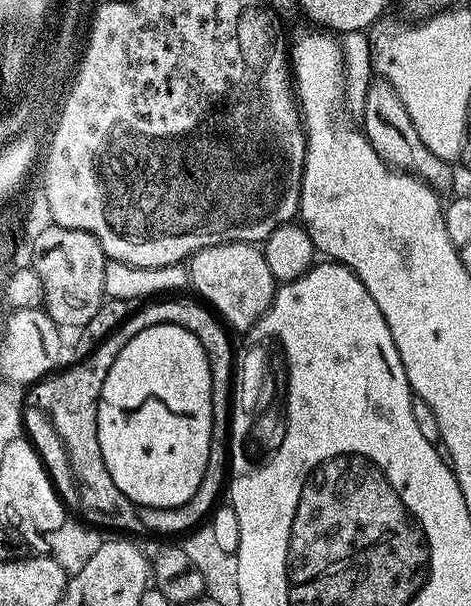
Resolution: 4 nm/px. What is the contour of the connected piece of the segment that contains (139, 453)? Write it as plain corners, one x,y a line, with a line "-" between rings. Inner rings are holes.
166,322
159,325
159,330
147,330
140,338
135,338
132,346
127,346
127,351
120,355
119,362
113,363
111,378
105,379
103,390
103,410
101,411
101,441
105,455
105,465
111,466
113,481
119,482
122,490
127,490
130,498
139,498
141,504
149,507
150,510
158,510
161,503
174,504
179,500
185,504
197,488
201,488
201,480
205,476
205,468
209,464
209,444
213,432
213,404
211,403
211,377
209,376
209,363
205,356
205,348
201,348
201,340
193,336
180,326
174,326

